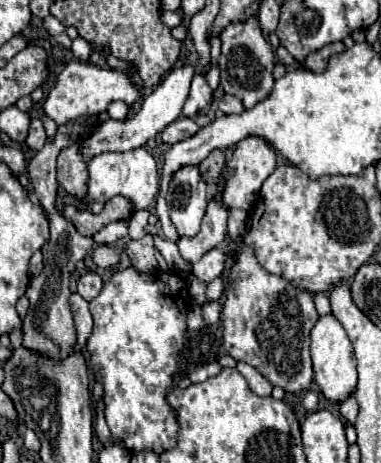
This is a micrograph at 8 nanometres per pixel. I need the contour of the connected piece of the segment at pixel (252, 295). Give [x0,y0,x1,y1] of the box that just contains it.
[223,235,319,393]

